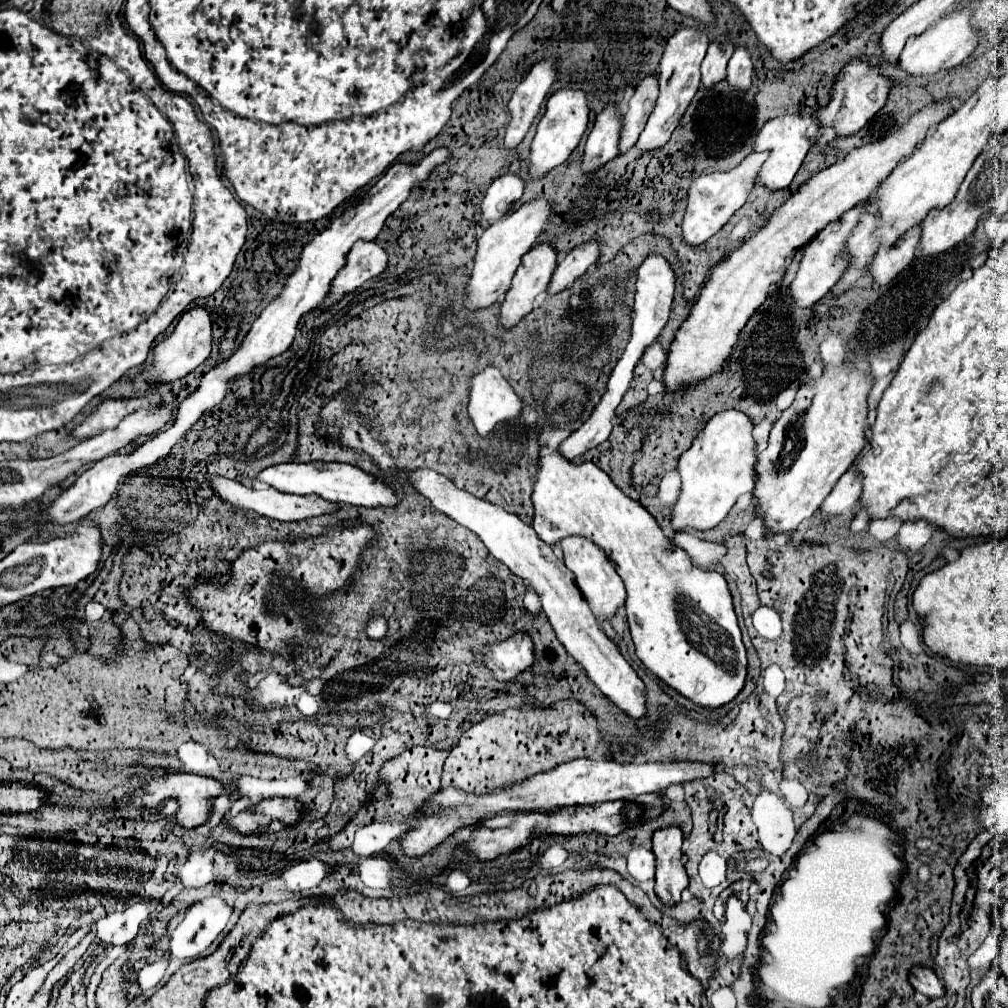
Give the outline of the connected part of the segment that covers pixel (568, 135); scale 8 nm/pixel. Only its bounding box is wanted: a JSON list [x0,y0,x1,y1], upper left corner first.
[530,85,588,179]

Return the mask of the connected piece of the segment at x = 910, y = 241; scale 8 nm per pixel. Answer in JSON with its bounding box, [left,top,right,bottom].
[870,225,922,285]

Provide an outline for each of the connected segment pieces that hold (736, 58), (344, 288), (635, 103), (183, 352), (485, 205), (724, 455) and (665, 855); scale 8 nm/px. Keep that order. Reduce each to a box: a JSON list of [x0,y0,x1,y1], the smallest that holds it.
[[726,45,752,91],[322,241,388,311],[620,73,658,153],[134,305,212,393],[482,173,524,223],[672,409,758,531],[652,825,688,903]]

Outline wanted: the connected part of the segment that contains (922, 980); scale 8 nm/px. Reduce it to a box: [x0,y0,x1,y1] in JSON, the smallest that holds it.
[910,965,944,999]

